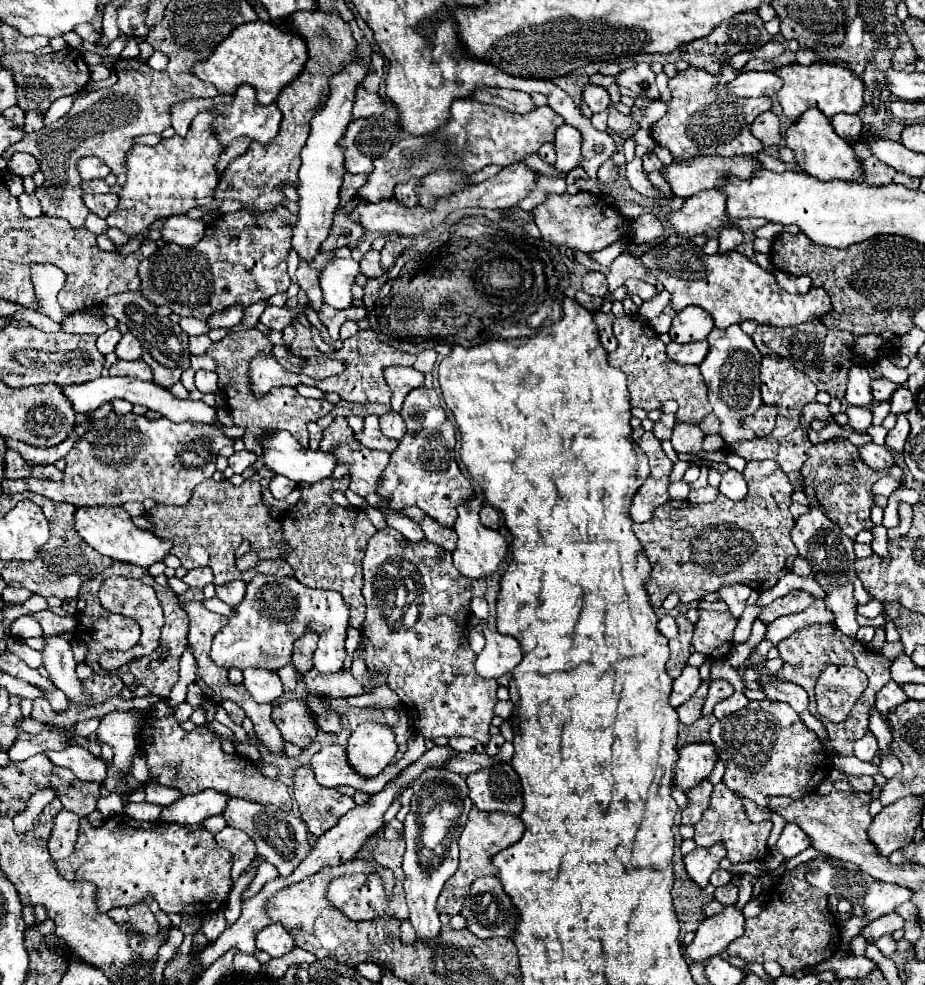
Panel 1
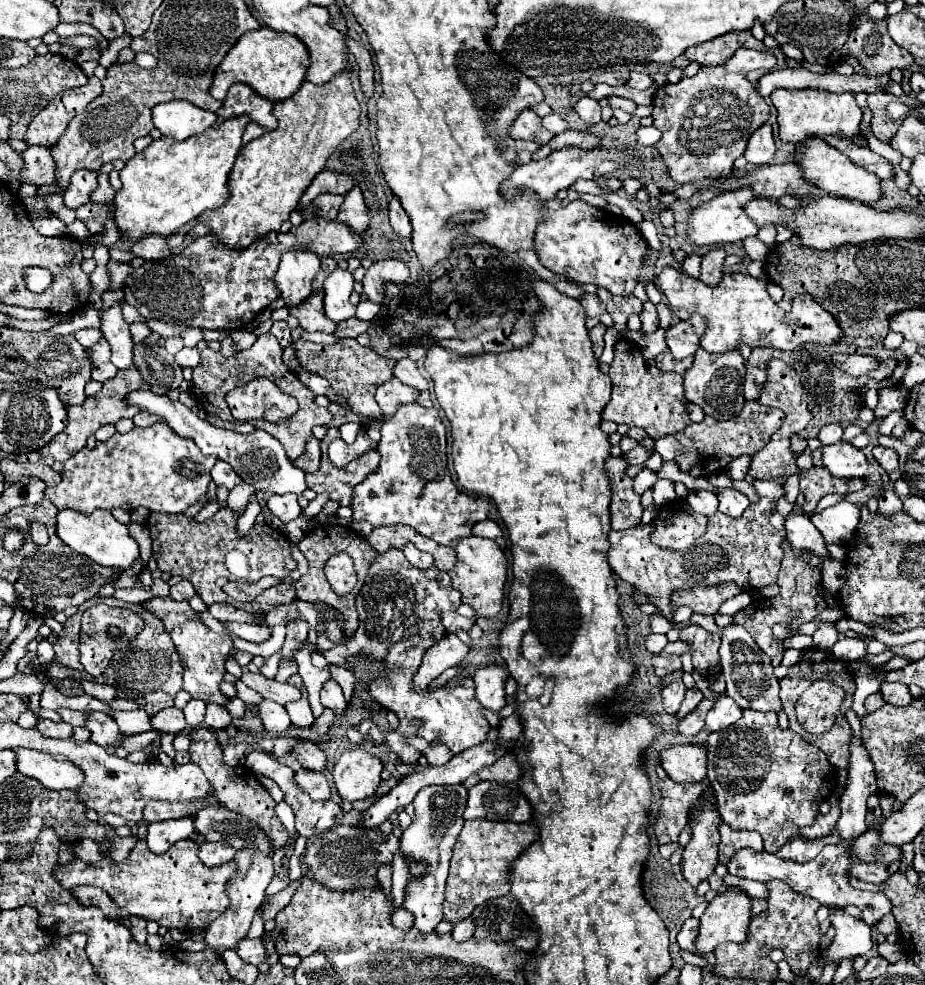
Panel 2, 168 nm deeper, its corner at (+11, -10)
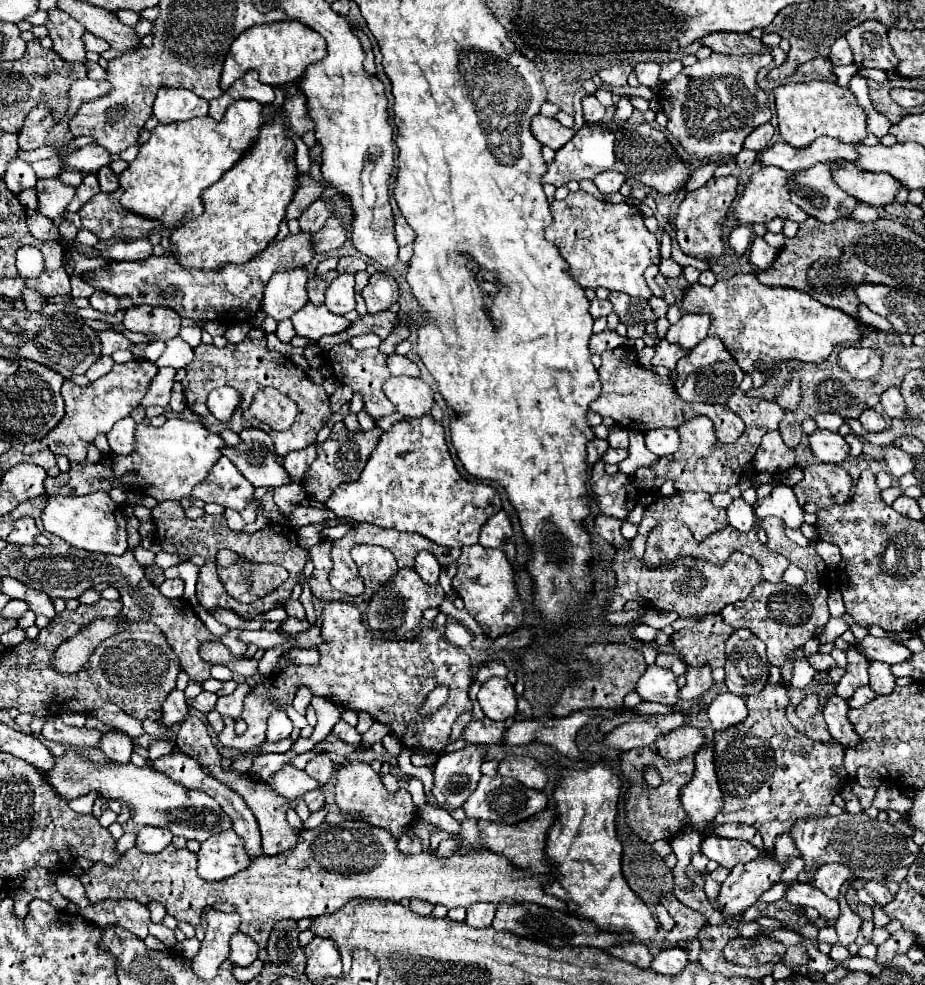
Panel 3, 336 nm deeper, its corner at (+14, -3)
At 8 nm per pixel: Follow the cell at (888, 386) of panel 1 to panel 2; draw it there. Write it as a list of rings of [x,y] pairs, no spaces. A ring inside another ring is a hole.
[[[887,387],[879,391],[879,403],[875,407],[875,417],[887,417],[895,409],[903,409],[907,401],[907,391],[901,387]]]

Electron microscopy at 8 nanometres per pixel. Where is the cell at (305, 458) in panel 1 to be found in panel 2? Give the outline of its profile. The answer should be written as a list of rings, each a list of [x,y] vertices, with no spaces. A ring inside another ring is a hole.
[[[131,391],[125,397],[127,405],[137,407],[139,411],[145,411],[149,415],[161,417],[163,423],[167,427],[171,427],[177,435],[181,437],[189,437],[195,441],[195,445],[205,453],[205,455],[215,455],[217,459],[229,463],[235,473],[245,481],[251,483],[255,489],[261,491],[269,491],[269,493],[277,493],[277,495],[285,495],[285,493],[303,493],[307,489],[305,483],[305,471],[295,467],[293,461],[287,457],[283,445],[271,437],[267,431],[253,431],[249,435],[241,435],[235,431],[227,431],[227,429],[219,429],[209,425],[207,421],[199,419],[189,407],[185,407],[179,401],[171,401],[167,395],[155,395],[151,391]]]

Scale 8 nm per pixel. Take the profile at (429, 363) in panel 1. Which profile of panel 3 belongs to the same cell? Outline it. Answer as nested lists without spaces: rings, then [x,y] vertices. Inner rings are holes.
[[[390,354],[388,356],[388,368],[390,368],[390,374],[392,376],[420,376],[420,370],[418,366],[408,360],[406,356],[398,356],[398,354]]]

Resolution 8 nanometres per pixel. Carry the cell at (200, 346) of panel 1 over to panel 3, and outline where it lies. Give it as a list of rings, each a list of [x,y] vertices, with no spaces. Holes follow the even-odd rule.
[[[176,336],[176,338],[172,338],[172,340],[166,342],[166,350],[164,350],[164,354],[162,354],[154,364],[156,364],[158,368],[162,368],[162,366],[170,366],[170,368],[178,370],[178,368],[188,366],[188,364],[192,362],[192,358],[194,358],[194,350],[192,350],[192,346],[186,344],[180,336]]]

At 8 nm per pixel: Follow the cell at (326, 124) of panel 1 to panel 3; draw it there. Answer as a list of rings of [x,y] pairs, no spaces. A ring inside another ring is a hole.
[[[304,268],[274,274],[268,286],[264,288],[260,310],[266,316],[274,318],[276,322],[292,318],[292,314],[296,314],[300,306],[308,302],[306,282],[308,282],[308,272]]]

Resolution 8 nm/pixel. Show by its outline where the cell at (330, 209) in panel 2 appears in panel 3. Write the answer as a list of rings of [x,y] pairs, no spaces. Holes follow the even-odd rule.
[[[316,200],[308,210],[304,210],[304,214],[298,218],[300,222],[300,230],[302,232],[310,232],[316,234],[318,230],[322,230],[324,222],[330,218],[330,206],[326,200]]]

